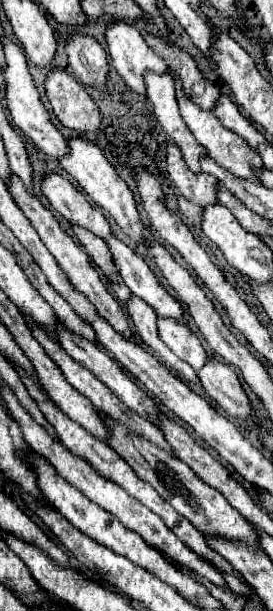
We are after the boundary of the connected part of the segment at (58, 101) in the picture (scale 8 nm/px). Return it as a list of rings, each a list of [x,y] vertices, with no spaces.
[[[51,67],[45,77],[45,95],[55,117],[75,133],[85,135],[85,131],[97,131],[101,125],[97,103],[65,69]]]

